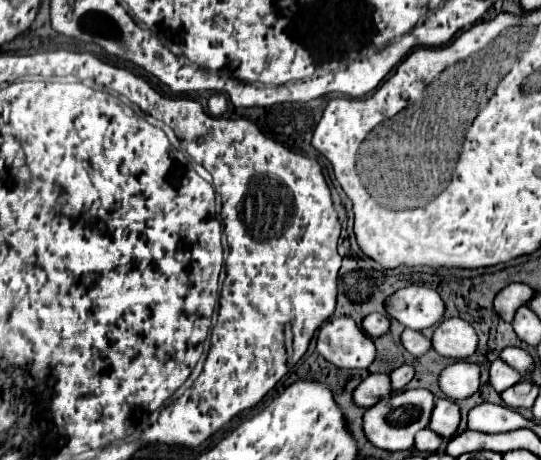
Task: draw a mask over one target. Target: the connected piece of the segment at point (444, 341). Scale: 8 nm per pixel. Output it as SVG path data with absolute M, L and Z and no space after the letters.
M448 318L436 328L432 346L440 356L466 360L478 348L478 334L462 318Z

